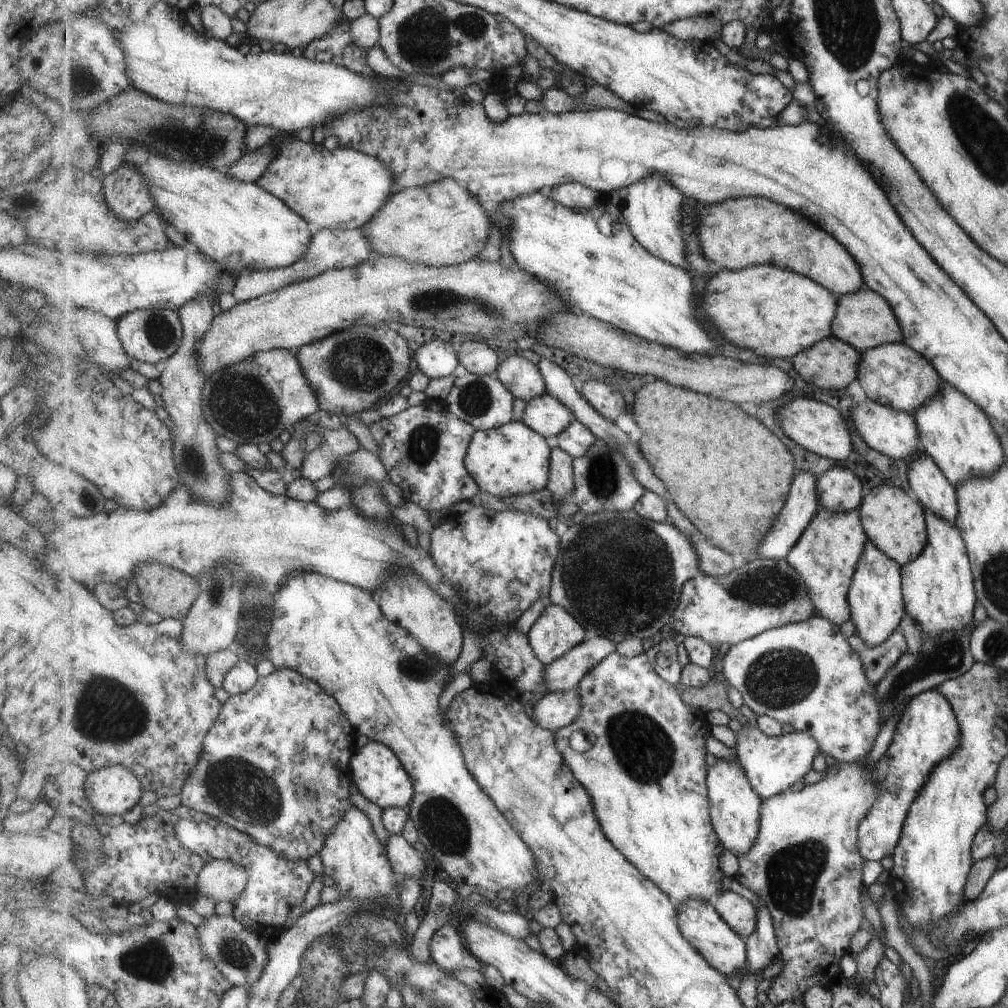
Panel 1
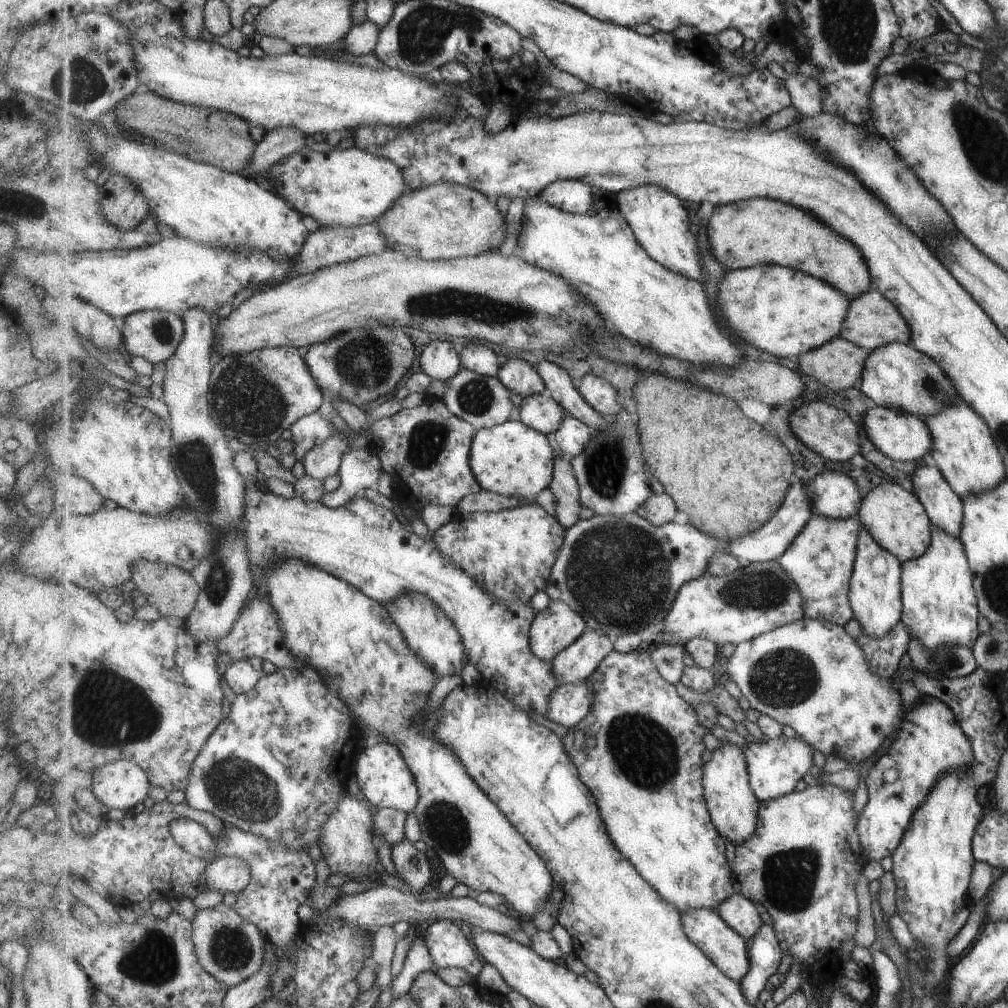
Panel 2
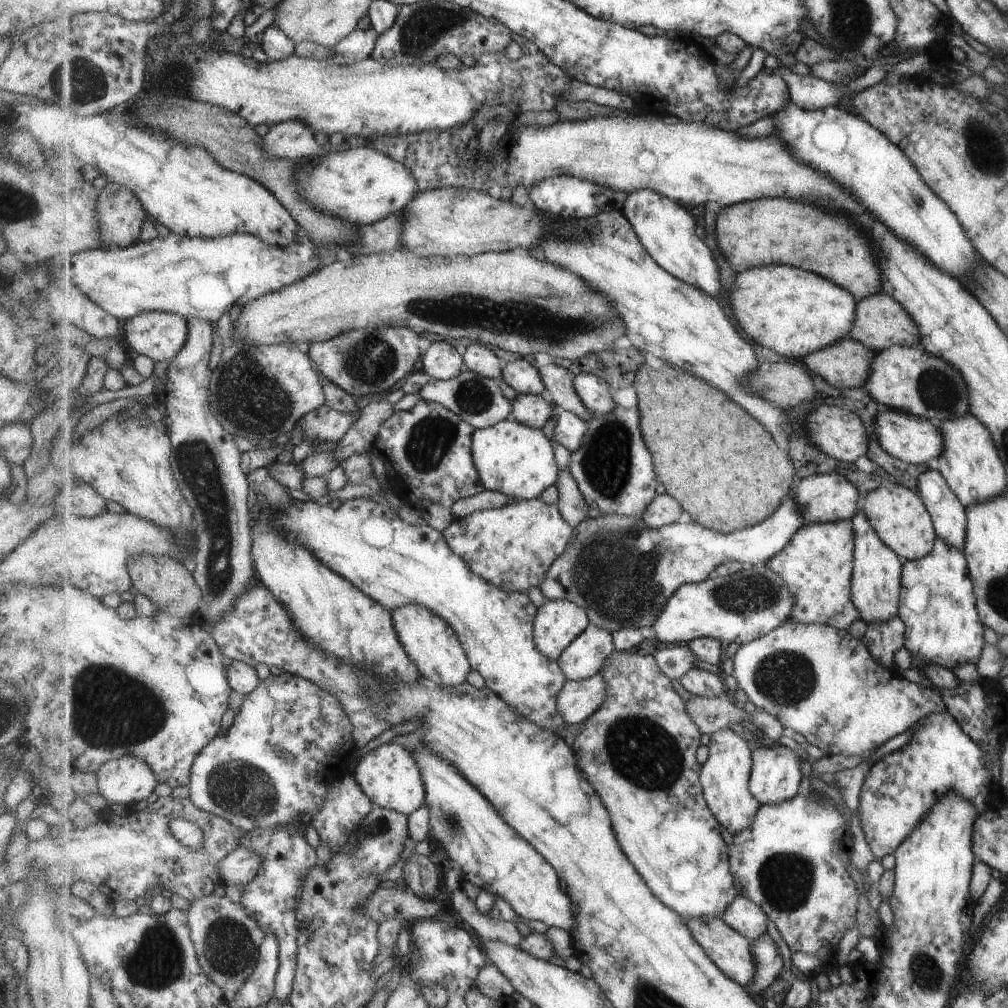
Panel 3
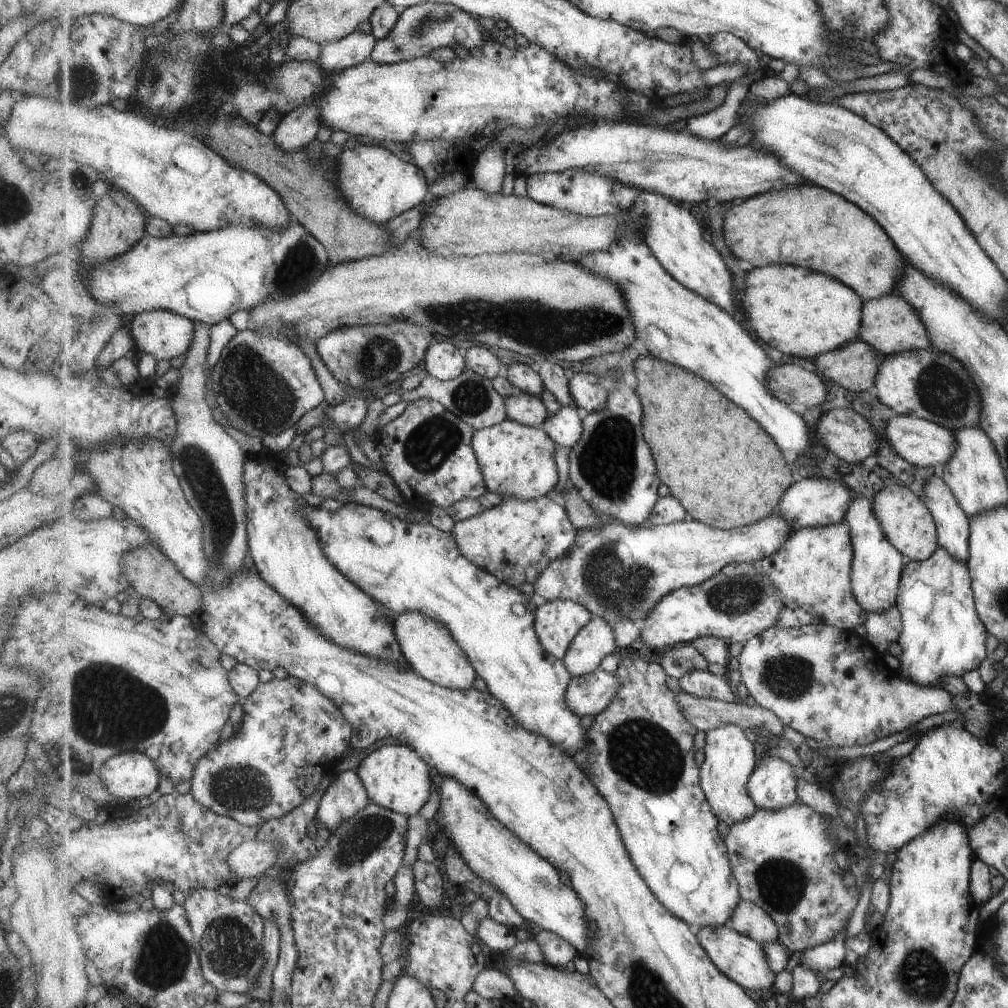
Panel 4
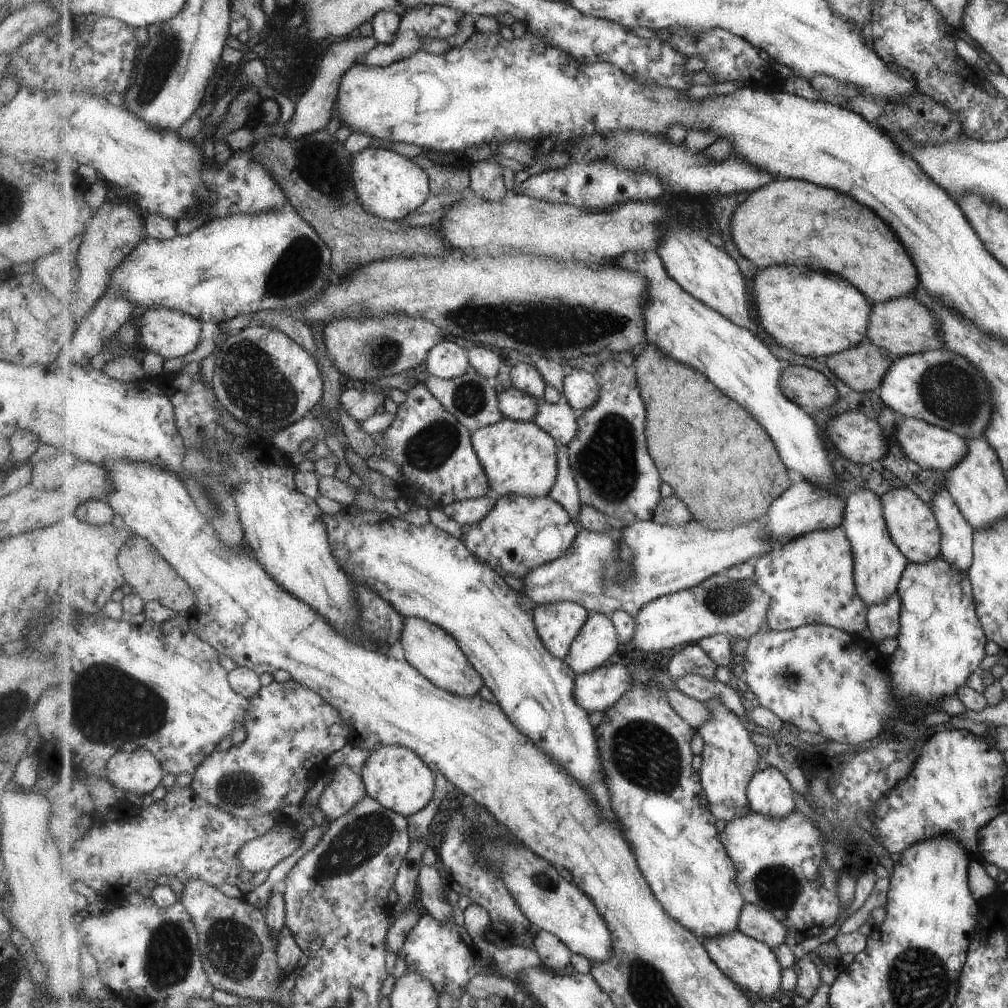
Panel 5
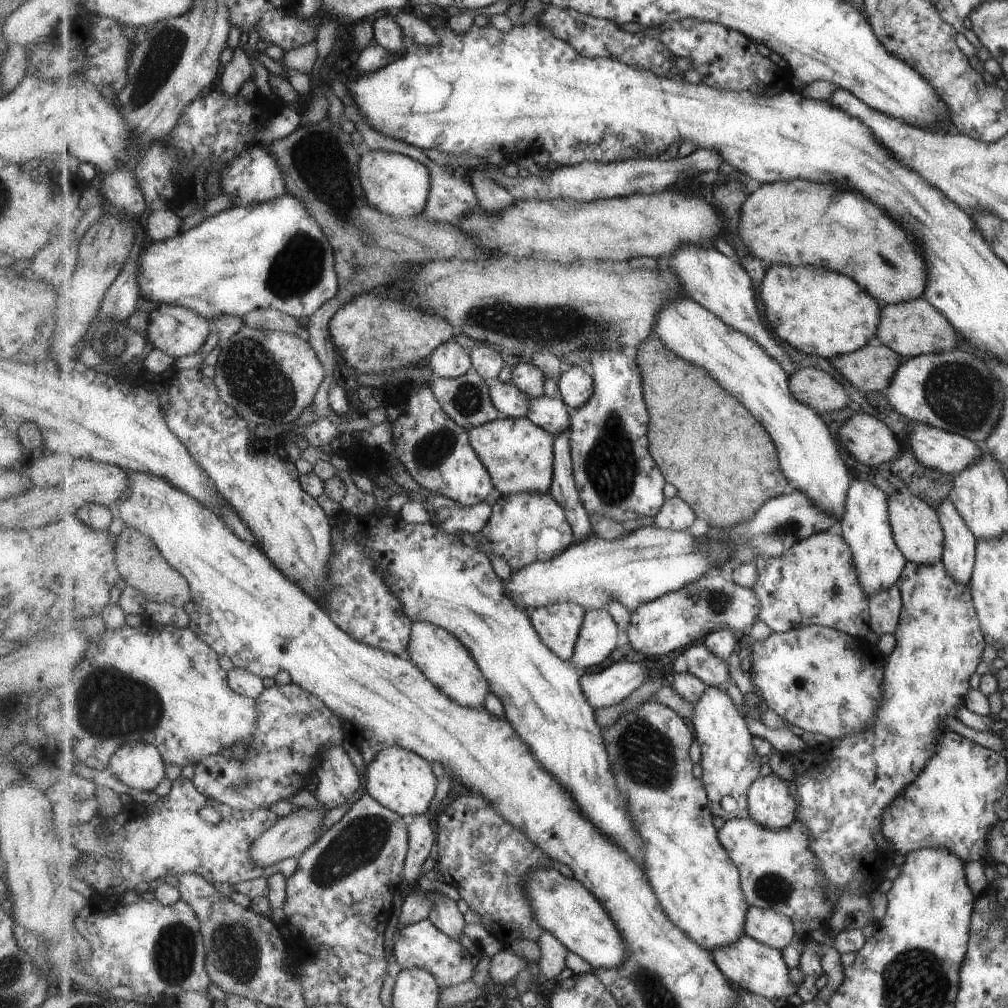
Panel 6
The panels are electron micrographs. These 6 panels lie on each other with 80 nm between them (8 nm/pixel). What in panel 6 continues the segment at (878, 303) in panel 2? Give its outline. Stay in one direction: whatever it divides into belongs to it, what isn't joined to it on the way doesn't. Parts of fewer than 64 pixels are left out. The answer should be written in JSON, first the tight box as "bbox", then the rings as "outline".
{"bbox":[877,296,959,359],"outline":[[[923,296],[905,302],[887,303],[880,307],[877,339],[881,345],[895,351],[903,359],[927,353],[938,353],[957,348],[959,339],[951,322]]]}

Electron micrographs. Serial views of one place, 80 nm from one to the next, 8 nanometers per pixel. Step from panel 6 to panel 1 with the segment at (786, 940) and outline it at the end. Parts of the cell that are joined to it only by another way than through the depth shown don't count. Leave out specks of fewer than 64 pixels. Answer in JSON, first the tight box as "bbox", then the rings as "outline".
{"bbox":[714,891,757,940],"outline":[[[725,891],[717,896],[714,908],[724,918],[725,922],[746,940],[757,930],[757,908],[739,894]]]}

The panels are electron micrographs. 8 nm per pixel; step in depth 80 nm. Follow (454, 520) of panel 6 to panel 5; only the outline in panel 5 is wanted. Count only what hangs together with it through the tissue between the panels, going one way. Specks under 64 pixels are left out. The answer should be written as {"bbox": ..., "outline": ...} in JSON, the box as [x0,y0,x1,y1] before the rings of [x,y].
{"bbox":[444,493,498,525],"outline":[[[491,493],[487,497],[457,501],[444,507],[444,511],[461,525],[481,522],[495,508],[498,497]]]}

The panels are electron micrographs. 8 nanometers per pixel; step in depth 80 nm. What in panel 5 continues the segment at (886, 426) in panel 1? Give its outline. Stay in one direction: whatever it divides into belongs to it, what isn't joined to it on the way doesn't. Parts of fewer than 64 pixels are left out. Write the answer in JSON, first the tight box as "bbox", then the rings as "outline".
{"bbox":[894,416,967,472],"outline":[[[899,416],[894,434],[903,454],[924,469],[945,472],[967,455],[967,442],[962,437],[937,425],[927,424],[924,420]]]}

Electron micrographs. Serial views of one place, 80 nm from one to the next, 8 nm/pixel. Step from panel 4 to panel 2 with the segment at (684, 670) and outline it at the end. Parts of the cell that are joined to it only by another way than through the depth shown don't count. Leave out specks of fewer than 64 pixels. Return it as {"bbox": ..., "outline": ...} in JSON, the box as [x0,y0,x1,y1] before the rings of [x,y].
{"bbox":[651,644,686,684],"outline":[[[662,644],[651,652],[657,670],[665,680],[673,684],[677,684],[683,676],[686,667],[683,662],[683,654],[685,654],[684,645],[679,646],[679,644]]]}

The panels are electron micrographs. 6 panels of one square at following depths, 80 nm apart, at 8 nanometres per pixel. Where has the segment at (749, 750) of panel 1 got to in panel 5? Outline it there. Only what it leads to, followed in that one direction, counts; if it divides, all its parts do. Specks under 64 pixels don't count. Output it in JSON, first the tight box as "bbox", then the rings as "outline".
{"bbox":[748,766,795,819],"outline":[[[770,766],[757,771],[748,784],[748,799],[753,813],[778,819],[795,811],[795,790],[787,776]]]}

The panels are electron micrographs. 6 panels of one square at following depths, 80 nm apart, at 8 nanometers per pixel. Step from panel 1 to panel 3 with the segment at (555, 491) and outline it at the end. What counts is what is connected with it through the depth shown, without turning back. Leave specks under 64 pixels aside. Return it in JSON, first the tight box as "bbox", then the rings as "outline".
{"bbox":[555,468,589,529],"outline":[[[569,468],[560,470],[555,486],[559,492],[557,506],[565,520],[575,529],[583,519],[586,519],[585,513],[589,506],[585,495]]]}

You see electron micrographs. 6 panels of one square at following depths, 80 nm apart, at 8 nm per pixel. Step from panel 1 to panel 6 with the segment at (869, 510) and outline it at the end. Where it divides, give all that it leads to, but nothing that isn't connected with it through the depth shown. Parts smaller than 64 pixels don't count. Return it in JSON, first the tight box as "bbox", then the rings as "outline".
{"bbox":[887,492,944,565],"outline":[[[892,492],[887,497],[892,537],[897,548],[905,555],[905,560],[918,565],[936,563],[944,552],[944,531],[936,509],[915,495],[903,496],[902,493]]]}

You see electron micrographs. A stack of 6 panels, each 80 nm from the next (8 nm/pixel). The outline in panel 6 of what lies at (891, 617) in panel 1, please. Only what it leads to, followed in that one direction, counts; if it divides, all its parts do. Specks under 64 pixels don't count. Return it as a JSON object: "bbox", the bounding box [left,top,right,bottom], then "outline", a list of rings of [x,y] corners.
{"bbox":[840,478,907,596],"outline":[[[853,478],[840,526],[842,535],[852,548],[858,579],[865,594],[869,596],[879,591],[887,591],[899,580],[907,564],[892,537],[892,529],[888,521],[888,497],[870,482]]]}

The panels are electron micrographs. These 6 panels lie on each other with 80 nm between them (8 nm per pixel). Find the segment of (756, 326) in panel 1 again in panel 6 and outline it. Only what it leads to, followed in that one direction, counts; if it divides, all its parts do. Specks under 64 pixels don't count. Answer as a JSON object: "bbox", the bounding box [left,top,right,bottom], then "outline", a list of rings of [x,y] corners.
{"bbox":[760,266,880,359],"outline":[[[769,266],[762,280],[760,296],[765,306],[768,322],[776,334],[786,343],[809,355],[824,359],[843,355],[864,347],[868,342],[877,339],[877,328],[880,322],[879,301],[876,301],[854,278],[837,271],[809,266]]]}

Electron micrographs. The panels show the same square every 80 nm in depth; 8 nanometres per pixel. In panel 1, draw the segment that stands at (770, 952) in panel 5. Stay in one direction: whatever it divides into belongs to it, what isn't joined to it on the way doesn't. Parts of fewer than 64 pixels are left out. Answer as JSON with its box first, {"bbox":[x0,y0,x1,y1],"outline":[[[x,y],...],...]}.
{"bbox":[677,900,748,980],"outline":[[[687,900],[685,904],[677,904],[677,910],[679,910],[677,920],[680,921],[681,933],[719,972],[735,980],[748,971],[747,940],[729,927],[708,900]]]}

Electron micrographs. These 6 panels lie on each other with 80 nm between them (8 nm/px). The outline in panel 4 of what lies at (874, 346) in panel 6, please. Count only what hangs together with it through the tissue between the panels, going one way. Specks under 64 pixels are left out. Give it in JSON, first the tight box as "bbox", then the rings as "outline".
{"bbox":[816,338,883,392],"outline":[[[860,338],[835,350],[817,355],[816,368],[833,382],[853,392],[863,392],[875,383],[883,356]]]}

